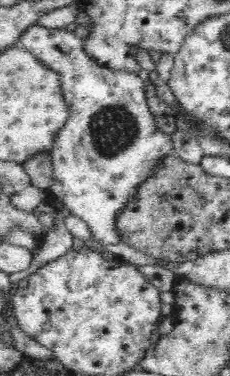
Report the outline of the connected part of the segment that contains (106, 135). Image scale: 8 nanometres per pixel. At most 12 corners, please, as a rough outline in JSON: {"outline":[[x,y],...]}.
{"outline":[[37,24],[19,44],[59,78],[54,195],[101,245],[173,154],[135,71]]}

